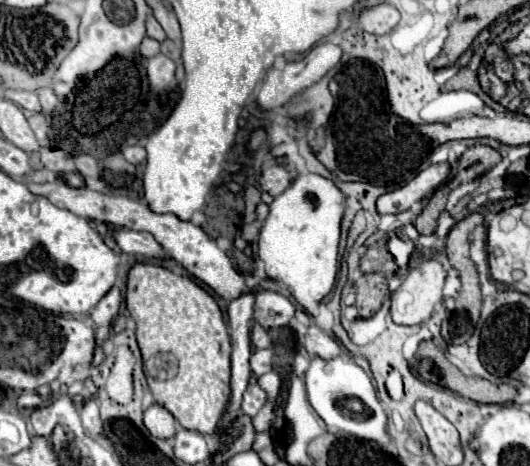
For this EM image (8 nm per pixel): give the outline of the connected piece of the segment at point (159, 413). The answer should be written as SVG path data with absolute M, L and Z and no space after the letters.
M152 404L144 412L144 424L150 430L150 434L156 438L172 438L176 434L174 416L164 406L158 404Z

